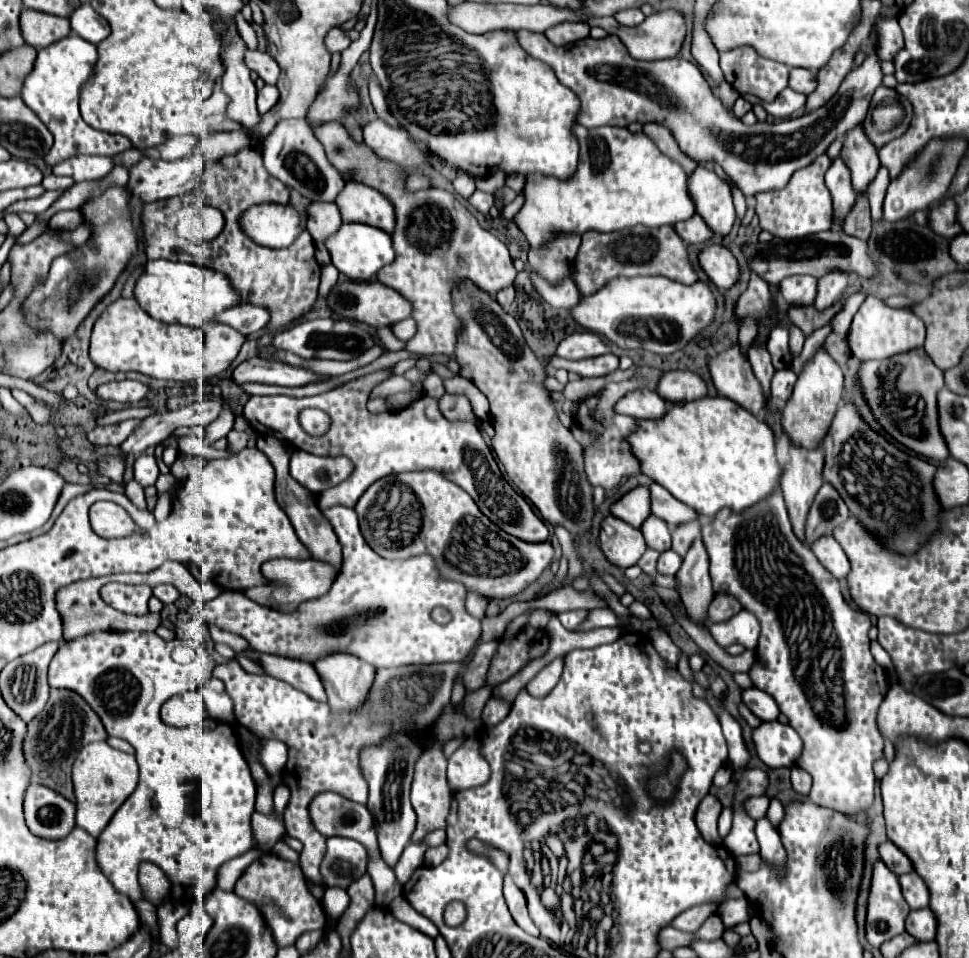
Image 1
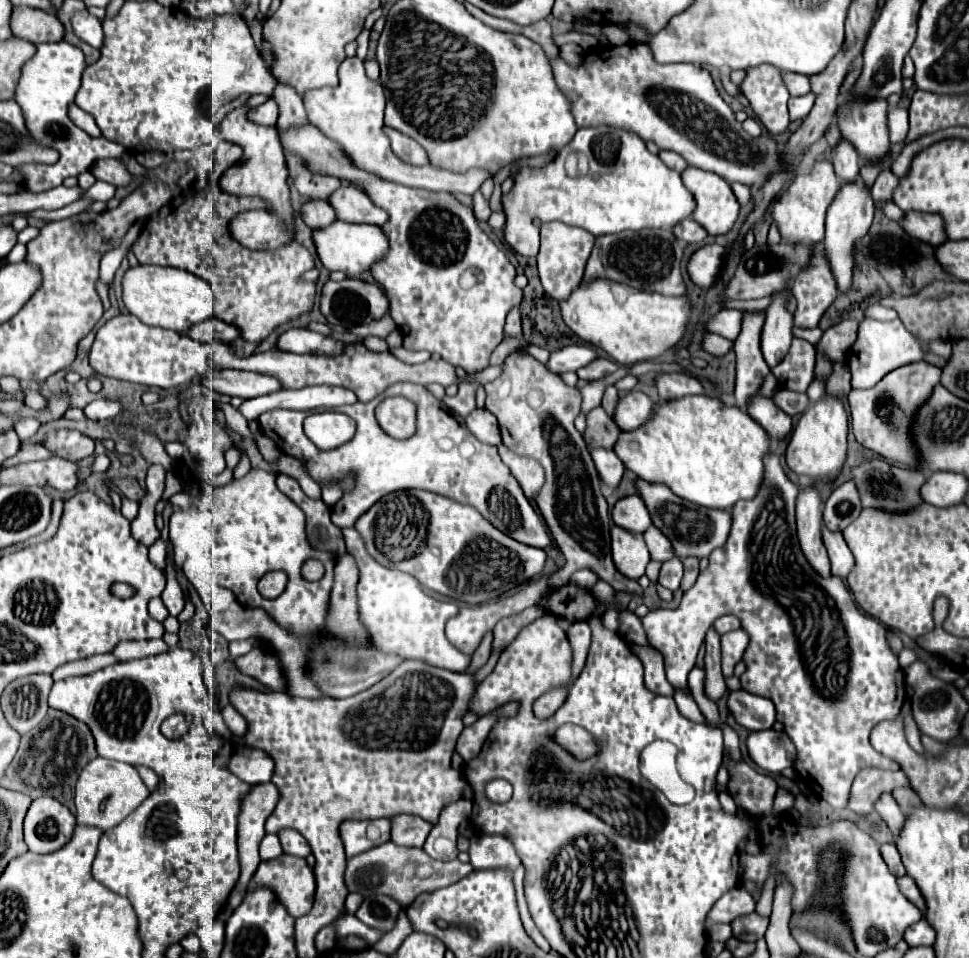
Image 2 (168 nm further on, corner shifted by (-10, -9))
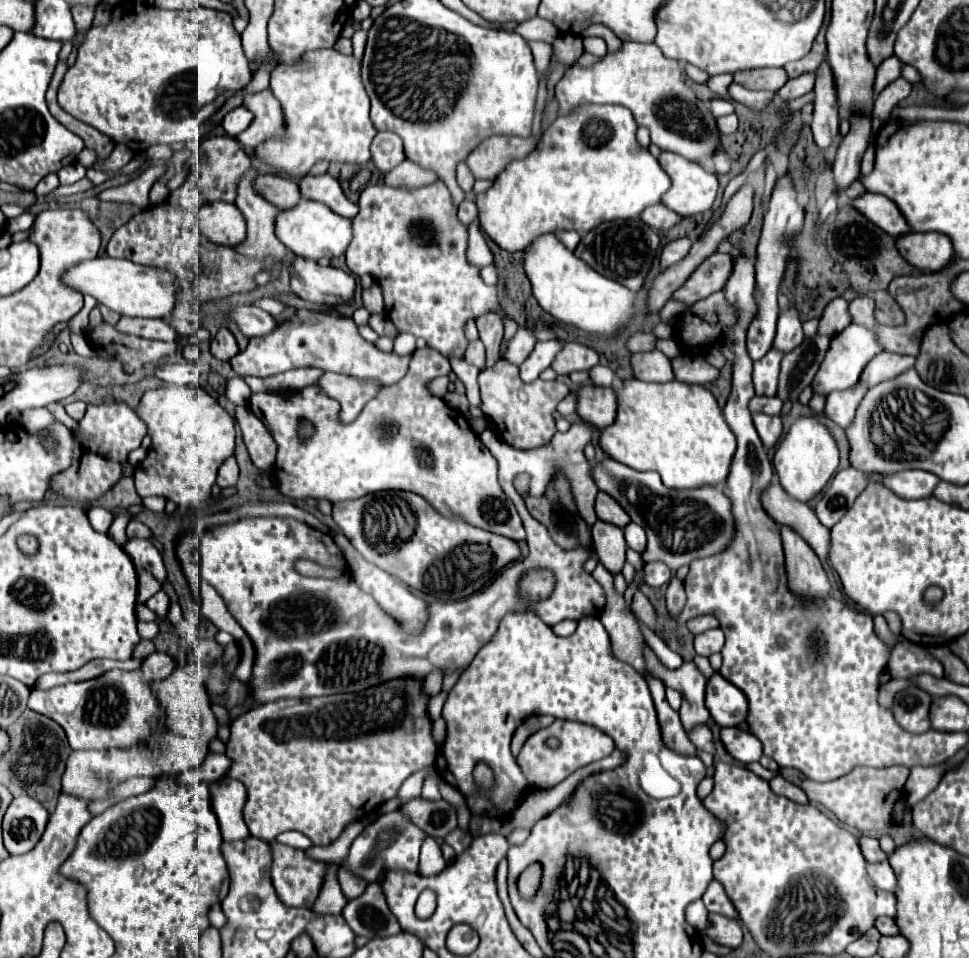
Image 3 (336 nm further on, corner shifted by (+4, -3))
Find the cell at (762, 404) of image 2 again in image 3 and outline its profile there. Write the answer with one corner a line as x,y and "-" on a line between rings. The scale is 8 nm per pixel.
753,414
753,424
759,432
759,438
763,440
765,448
773,448
783,432
781,418
779,416
767,416
767,414

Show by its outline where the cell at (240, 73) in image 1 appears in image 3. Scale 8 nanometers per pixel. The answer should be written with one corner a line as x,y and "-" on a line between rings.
251,168
239,182
235,204
247,220
247,238
237,246
237,252
245,252
245,256
269,256
283,260
287,248
275,236
275,216
279,210
253,190
257,174
259,172

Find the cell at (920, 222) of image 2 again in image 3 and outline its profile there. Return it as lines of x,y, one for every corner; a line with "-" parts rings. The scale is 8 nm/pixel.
865,192
863,196
855,198
851,204
861,214
865,214
869,220
873,220
873,224
877,224
889,236
897,238
897,236
909,232
909,226
907,226
903,214
897,210
895,202
891,202
889,198
885,198
881,194

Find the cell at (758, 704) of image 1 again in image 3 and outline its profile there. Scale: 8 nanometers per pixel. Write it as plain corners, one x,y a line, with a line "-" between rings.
717,672
709,678
705,690
705,706
719,726
737,726
747,716
745,694

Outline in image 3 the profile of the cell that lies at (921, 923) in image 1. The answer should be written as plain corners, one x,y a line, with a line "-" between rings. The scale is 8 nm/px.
879,916
879,918
875,920
875,928
877,928
883,936
895,936
895,934
899,934
899,928
897,928
895,920
889,918
889,916

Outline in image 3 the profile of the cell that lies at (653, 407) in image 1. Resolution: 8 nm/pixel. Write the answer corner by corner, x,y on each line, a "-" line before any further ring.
593,384
579,386
575,392
577,416
595,428
605,428
613,424
617,414
617,400
613,388
601,388

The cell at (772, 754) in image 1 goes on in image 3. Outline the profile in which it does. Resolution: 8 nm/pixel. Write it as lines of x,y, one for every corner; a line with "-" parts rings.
721,728
721,742
737,762
749,764
763,756
761,742
753,734
741,732
739,728

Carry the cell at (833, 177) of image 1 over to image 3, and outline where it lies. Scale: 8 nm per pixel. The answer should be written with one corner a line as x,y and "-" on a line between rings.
823,60
817,70
815,80
815,108
811,130
819,148
827,150
835,144
835,136
839,134
839,112
837,112
837,88
833,88
833,72
829,72
827,60

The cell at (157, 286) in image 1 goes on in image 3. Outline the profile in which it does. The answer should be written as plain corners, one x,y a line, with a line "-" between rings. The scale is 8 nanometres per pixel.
97,256
85,260
67,270
61,280
81,292
83,296
93,296
99,304
105,304
109,310
119,312
121,316
139,316
139,318
163,318
171,314
175,306
175,278
171,272
161,272
159,268
139,266
129,260
117,260
109,256

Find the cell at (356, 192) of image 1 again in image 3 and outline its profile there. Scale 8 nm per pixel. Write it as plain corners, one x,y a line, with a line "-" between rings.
307,174
299,180
299,188
303,198
323,202
339,216
353,218
359,212
359,208
351,200
347,200
347,196
343,194
339,180
333,178
331,174
321,174
321,176

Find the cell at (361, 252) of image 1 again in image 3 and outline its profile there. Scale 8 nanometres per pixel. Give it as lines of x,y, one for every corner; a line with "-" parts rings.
303,200
297,204
297,208
291,208
289,212
277,214
277,238
297,256
319,260
319,258
335,258
345,254
349,242
351,242
353,230
351,220
337,216
333,210
329,210
321,202

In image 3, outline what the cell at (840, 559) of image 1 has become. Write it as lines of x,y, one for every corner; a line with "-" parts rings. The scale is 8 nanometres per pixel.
773,478
771,488
761,496
761,504
765,504
765,512
769,512
779,526
793,528
801,538
805,538
821,560
829,556
829,528
817,520
815,512
807,504
791,498
777,478

